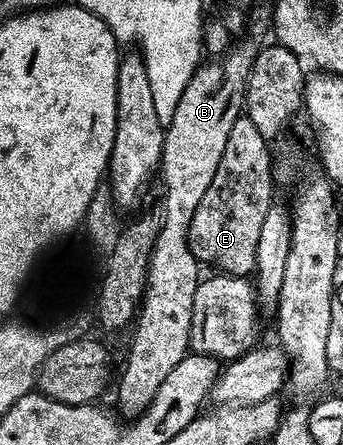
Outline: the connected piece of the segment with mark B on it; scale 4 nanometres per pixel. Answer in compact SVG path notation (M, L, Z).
M250 41L231 44L217 59L207 60L199 64L198 70L192 75L188 87L184 87L184 95L180 95L180 103L176 103L176 115L172 115L170 124L165 126L166 138L162 148L162 226L154 240L154 250L150 253L150 266L146 272L146 290L142 292L142 303L133 322L134 334L130 337L130 350L126 353L126 366L122 369L122 378L118 381L118 409L123 418L138 417L148 407L148 403L156 397L160 383L184 359L190 348L190 324L192 323L192 299L196 295L196 287L200 280L200 262L194 258L188 247L188 227L192 223L192 215L196 215L196 207L200 207L200 199L204 199L204 191L212 183L212 175L216 175L216 167L220 167L220 155L224 155L224 146L228 143L228 134L236 119L243 116L246 99L246 80L258 54L259 46Z

